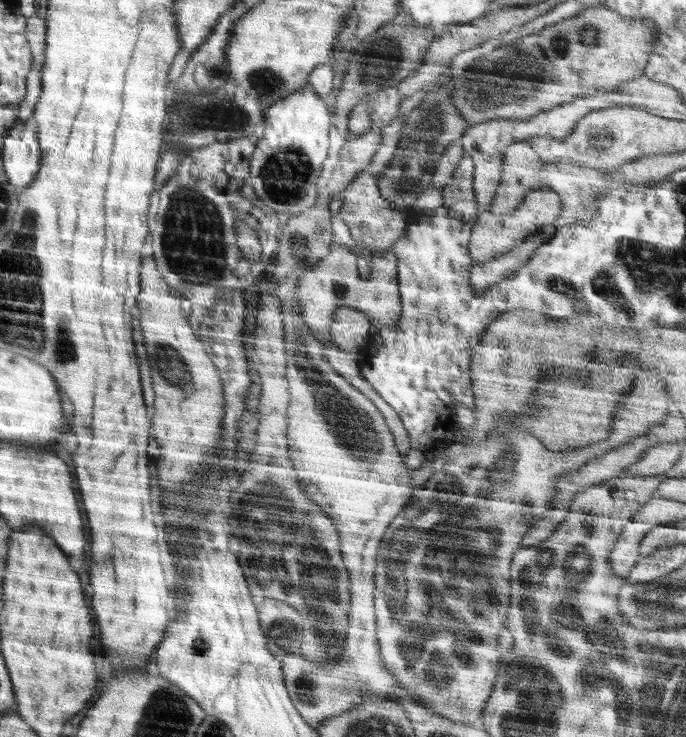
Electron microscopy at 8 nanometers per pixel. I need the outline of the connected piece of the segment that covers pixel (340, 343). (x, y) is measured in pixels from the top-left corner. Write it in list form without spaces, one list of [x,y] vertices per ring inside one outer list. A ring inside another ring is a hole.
[[[353,308],[335,310],[334,322],[330,326],[332,342],[346,352],[362,353],[374,336],[374,327],[369,316]]]

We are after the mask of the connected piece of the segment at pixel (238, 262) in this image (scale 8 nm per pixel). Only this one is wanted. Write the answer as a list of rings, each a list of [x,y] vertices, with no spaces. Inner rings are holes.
[[[250,135],[189,151],[175,168],[172,178],[164,183],[162,190],[158,188],[150,226],[149,245],[152,248],[152,258],[157,262],[158,270],[166,282],[170,283],[171,288],[180,296],[186,296],[194,308],[215,306],[223,292],[231,292],[235,288],[250,289],[257,284],[258,276],[270,264],[270,257],[278,248],[283,218],[278,213],[273,214],[271,208],[259,200],[253,190],[252,175],[249,171],[258,140],[260,138],[256,135]],[[236,220],[249,224],[255,230],[262,247],[261,260],[258,262],[246,260],[246,256],[242,255],[242,248],[237,246]]]

